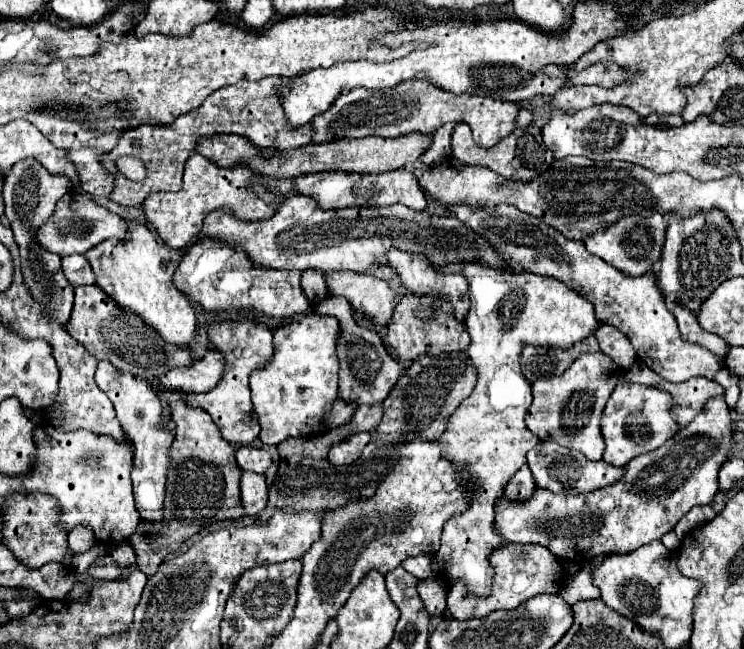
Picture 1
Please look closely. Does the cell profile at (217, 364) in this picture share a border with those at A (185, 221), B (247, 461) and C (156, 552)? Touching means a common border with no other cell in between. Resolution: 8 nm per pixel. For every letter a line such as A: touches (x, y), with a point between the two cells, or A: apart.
A: apart
B: apart
C: touches (175, 391)

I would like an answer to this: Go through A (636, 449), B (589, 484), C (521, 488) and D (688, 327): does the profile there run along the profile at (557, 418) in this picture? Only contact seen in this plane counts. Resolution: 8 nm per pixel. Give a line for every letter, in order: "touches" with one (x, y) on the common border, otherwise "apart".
A: touches (600, 419)
B: touches (571, 448)
C: apart
D: apart

